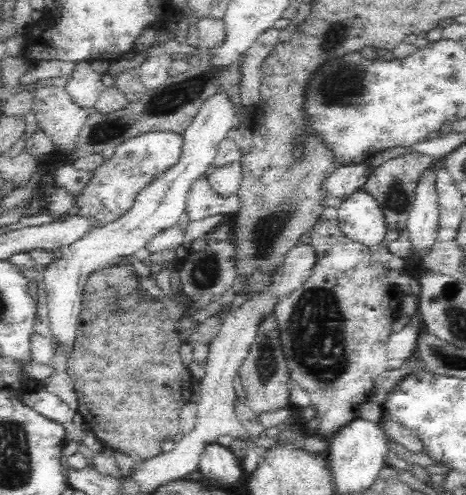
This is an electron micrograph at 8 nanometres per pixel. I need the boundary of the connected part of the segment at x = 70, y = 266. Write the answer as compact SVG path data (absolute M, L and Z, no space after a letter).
M219 91L217 95L207 99L191 126L184 131L181 157L175 165L157 175L149 185L145 185L125 213L113 221L95 226L89 233L80 237L79 241L66 247L61 259L43 269L50 327L48 331L54 341L54 351L59 351L57 347L62 347L62 353L67 353L67 360L77 339L77 325L82 310L82 289L89 273L129 259L133 263L133 269L137 269L141 277L149 277L148 264L135 258L135 253L146 247L154 235L178 223L185 212L185 200L191 185L205 174L209 165L213 164L221 141L226 139L229 130L235 125L236 115L233 106L224 93L225 91Z

